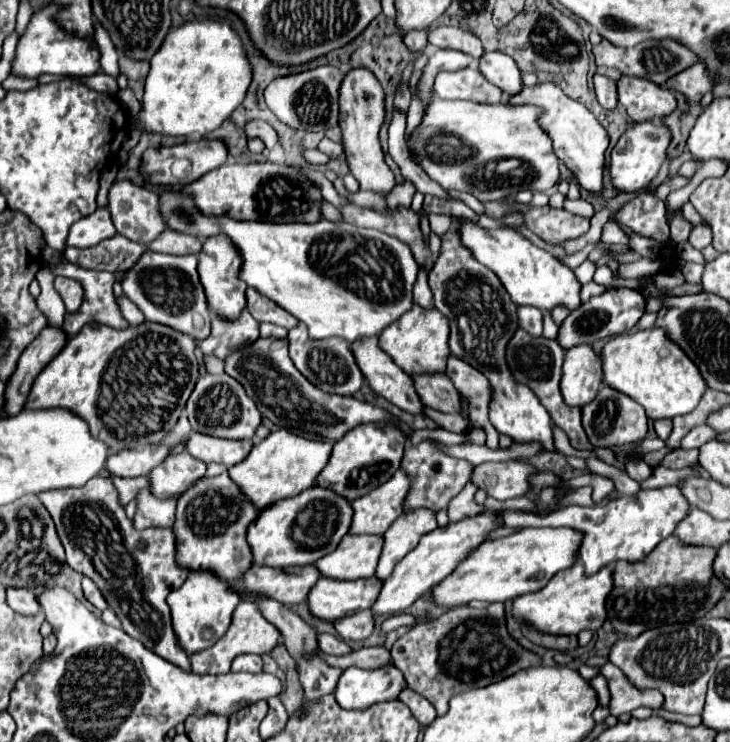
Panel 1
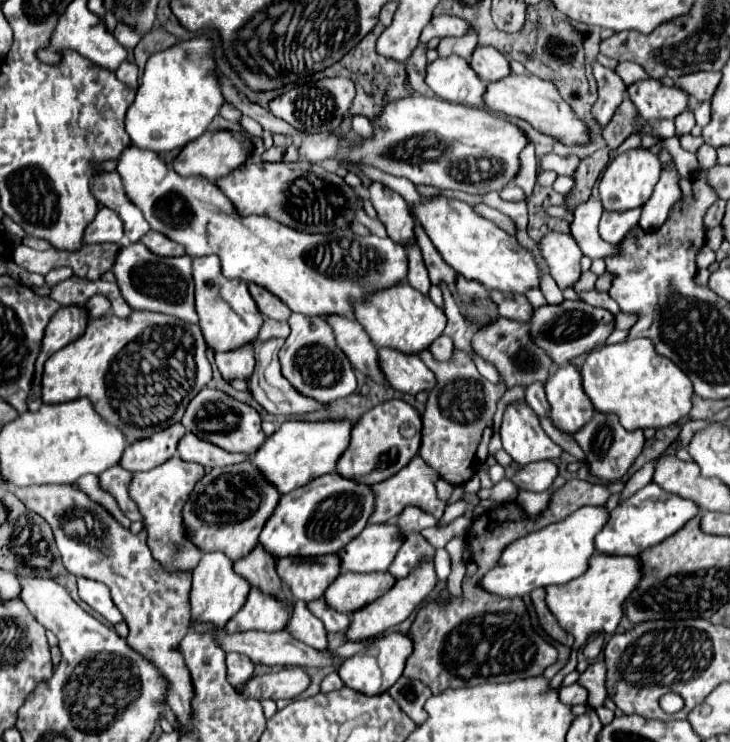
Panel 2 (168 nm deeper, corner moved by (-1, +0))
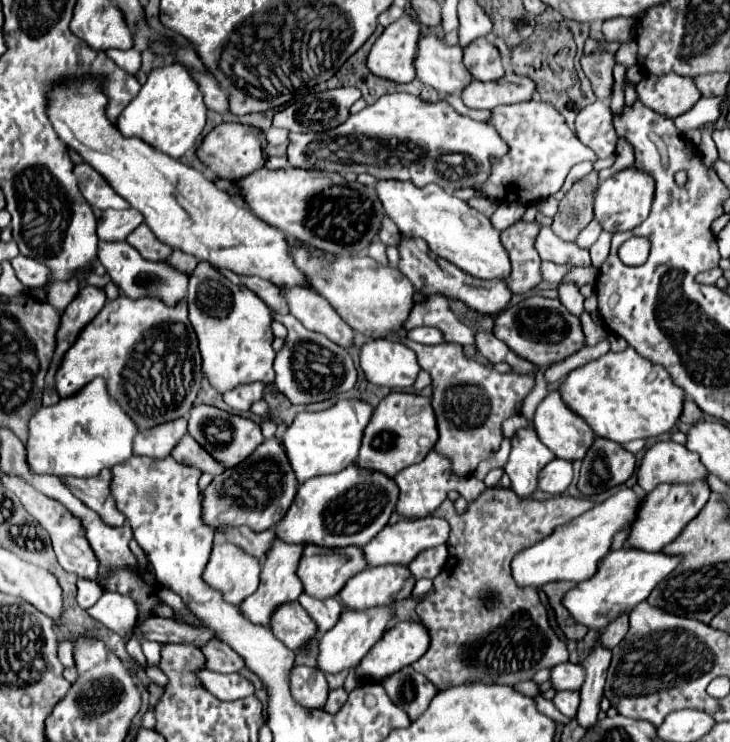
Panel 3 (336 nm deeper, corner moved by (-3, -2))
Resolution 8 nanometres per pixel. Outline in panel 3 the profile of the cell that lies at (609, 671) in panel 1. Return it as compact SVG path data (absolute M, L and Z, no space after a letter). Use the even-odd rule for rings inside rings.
M561 663L561 665L555 665L551 669L551 687L555 691L561 691L561 689L581 689L583 685L583 679L585 679L585 671L581 665L573 665L573 663Z

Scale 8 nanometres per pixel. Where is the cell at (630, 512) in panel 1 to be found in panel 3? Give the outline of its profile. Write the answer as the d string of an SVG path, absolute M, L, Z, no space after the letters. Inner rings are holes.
M697 479L693 483L671 483L671 485L663 483L663 485L659 485L649 495L645 495L627 543L631 547L643 549L643 551L661 551L665 545L669 545L673 539L679 537L679 533L685 529L685 525L693 517L697 517L697 513L707 503L709 495L711 495L711 487L703 479Z

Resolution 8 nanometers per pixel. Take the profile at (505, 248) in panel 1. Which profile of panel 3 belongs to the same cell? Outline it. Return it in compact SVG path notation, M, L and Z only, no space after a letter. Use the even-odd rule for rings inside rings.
M379 179L377 195L385 213L397 223L403 237L423 239L435 255L445 257L473 277L503 279L509 275L509 255L501 245L499 231L493 229L483 213L471 209L465 201L447 193L439 185L415 187L413 181Z

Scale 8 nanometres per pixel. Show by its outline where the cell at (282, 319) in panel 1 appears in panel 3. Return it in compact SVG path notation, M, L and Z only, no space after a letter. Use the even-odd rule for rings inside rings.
M219 269L219 271L221 271L223 275L227 275L229 281L241 283L241 285L249 287L253 293L257 293L257 295L269 305L269 309L273 309L273 311L277 311L277 313L281 313L281 315L287 315L287 313L289 313L289 307L285 305L285 299L281 297L279 289L273 287L273 283L269 283L269 281L265 281L265 279L261 279L261 277L237 277L235 273L229 273L227 269Z

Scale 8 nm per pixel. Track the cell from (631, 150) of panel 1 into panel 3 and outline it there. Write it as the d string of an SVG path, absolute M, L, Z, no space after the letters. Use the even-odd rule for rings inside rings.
M627 167L599 185L595 193L595 219L599 221L603 231L609 233L631 231L637 225L641 225L641 221L645 221L645 217L649 215L653 203L653 191L655 191L655 181L651 175L635 167Z

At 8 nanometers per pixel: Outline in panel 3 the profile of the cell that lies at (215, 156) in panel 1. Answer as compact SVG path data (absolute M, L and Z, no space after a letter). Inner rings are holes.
M221 123L203 139L197 155L207 167L211 167L211 171L219 179L237 181L265 165L265 153L263 153L265 143L267 143L265 133L257 127L243 125L243 123Z

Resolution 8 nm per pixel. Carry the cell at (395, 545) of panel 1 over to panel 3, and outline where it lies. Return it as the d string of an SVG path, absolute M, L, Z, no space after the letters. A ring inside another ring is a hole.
M433 547L427 549L425 553L419 553L419 557L409 563L409 569L417 579L421 577L433 579L437 577L437 573L441 573L445 561L447 561L447 547Z

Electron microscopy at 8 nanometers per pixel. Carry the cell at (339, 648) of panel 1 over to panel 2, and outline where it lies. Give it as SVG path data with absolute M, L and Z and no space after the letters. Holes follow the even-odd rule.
M301 601L295 603L295 609L291 613L287 627L295 639L301 639L303 643L315 649L327 649L327 631L323 623L307 609L305 603Z

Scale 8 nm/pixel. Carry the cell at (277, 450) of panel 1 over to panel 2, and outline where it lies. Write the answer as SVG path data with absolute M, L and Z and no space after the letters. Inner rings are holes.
M289 421L283 423L267 441L259 447L259 451L249 459L253 467L271 483L279 495L285 495L297 487L307 485L311 479L317 479L325 473L335 471L335 463L341 453L349 445L351 423L349 421L325 421L325 423L301 423Z

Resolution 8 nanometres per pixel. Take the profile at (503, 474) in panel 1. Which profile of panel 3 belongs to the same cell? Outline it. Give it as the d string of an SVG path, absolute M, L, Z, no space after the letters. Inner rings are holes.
M553 459L539 475L539 489L561 495L573 481L573 465L565 459Z

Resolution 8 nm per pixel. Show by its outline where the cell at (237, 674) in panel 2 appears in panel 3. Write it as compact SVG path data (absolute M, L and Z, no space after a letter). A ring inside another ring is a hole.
M211 639L209 643L205 643L201 647L201 651L205 655L205 667L209 671L215 671L215 673L237 673L239 669L245 667L243 659L229 645L225 645L223 641Z

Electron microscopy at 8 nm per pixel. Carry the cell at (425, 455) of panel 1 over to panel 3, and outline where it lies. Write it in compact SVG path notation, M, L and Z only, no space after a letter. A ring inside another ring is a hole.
M397 337L399 343L415 351L421 369L433 379L433 409L437 415L439 441L435 451L451 457L457 475L473 475L477 465L499 451L503 441L501 423L521 411L523 399L533 391L535 377L517 373L497 373L481 363L469 361L461 345L421 345L407 337Z

